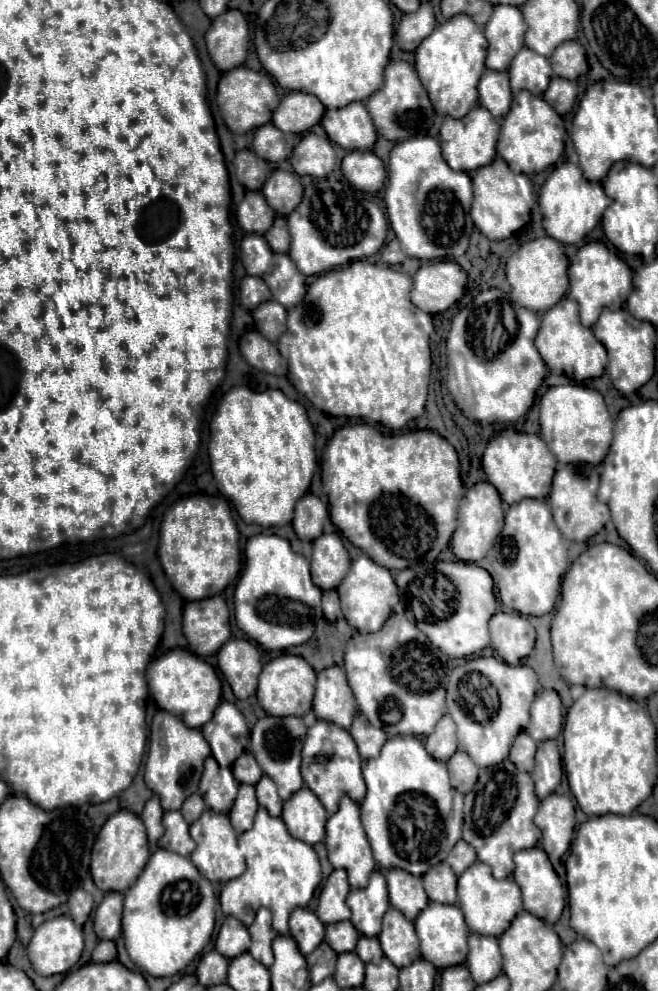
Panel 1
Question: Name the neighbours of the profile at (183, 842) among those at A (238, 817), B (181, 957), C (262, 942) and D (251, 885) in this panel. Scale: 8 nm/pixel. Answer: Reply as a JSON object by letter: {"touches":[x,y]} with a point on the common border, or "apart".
{"A":"apart","B":{"touches":[172,851]},"C":"apart","D":"apart"}

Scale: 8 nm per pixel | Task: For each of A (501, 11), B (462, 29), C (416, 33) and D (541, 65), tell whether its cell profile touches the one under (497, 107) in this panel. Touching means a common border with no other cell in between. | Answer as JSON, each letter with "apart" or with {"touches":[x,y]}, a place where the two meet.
{"A":{"touches":[495,70]},"B":{"touches":[477,86]},"C":"apart","D":{"touches":[509,82]}}

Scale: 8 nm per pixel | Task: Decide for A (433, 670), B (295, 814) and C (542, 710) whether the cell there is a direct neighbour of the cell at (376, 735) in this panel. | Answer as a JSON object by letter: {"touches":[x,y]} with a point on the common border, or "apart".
{"A":{"touches":[372,723]},"B":"apart","C":"apart"}

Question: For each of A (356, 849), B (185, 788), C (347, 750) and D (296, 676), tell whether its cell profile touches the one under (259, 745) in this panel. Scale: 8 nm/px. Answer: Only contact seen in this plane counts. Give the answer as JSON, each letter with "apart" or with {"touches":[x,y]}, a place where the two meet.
{"A":"apart","B":"apart","C":{"touches":[301,756]},"D":{"touches":[283,716]}}

